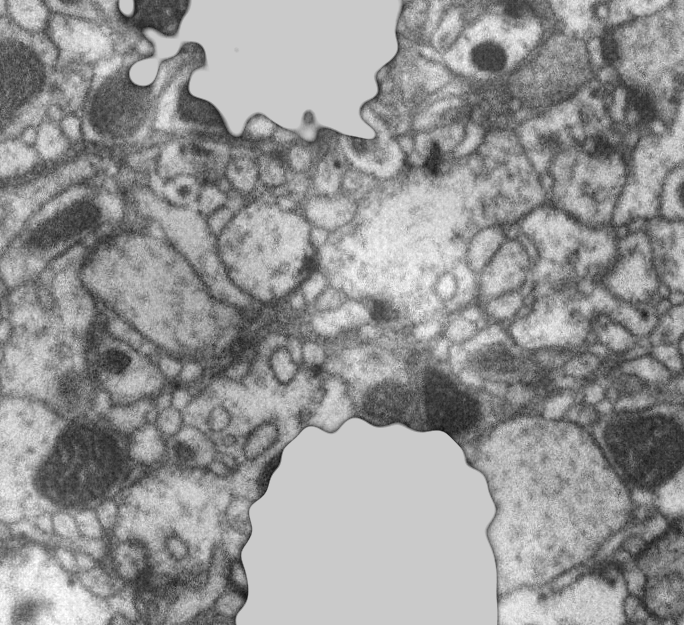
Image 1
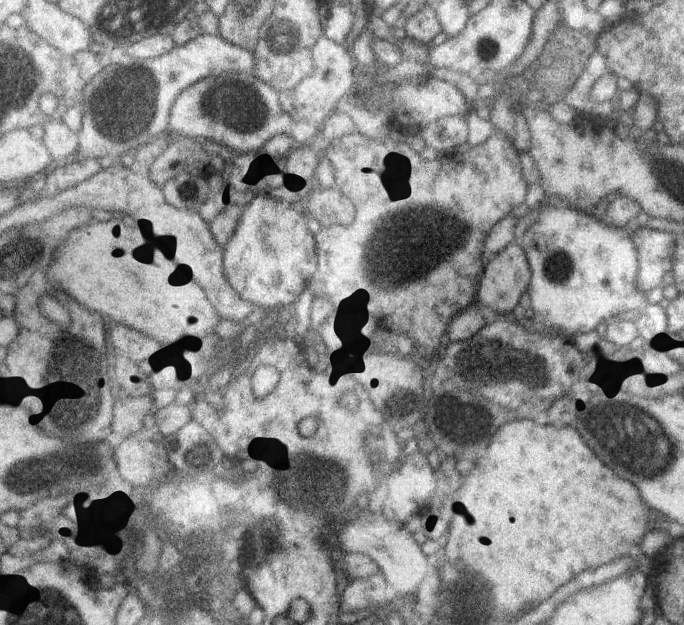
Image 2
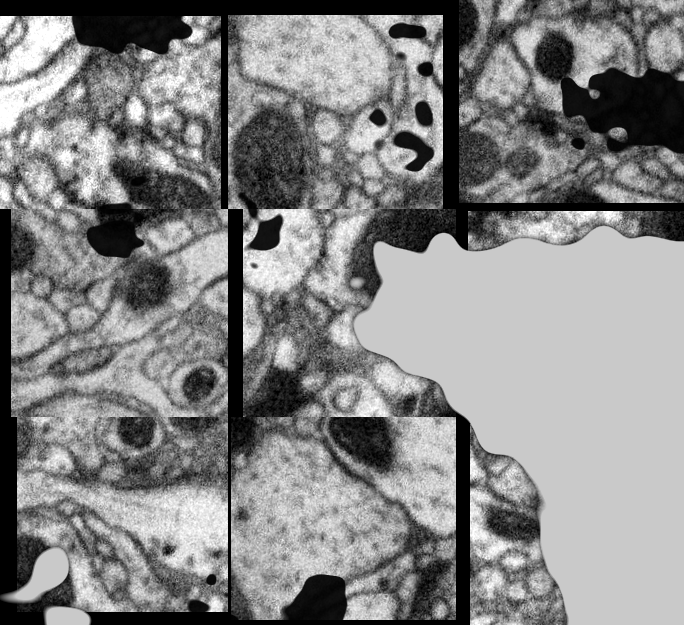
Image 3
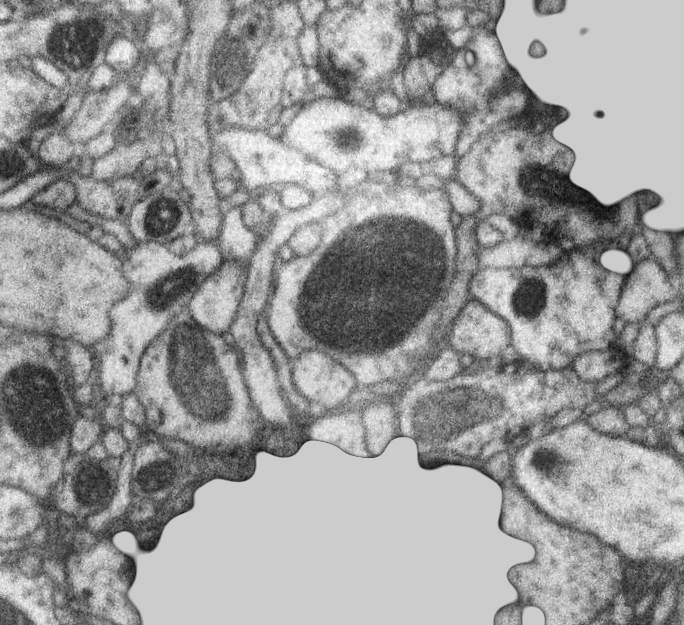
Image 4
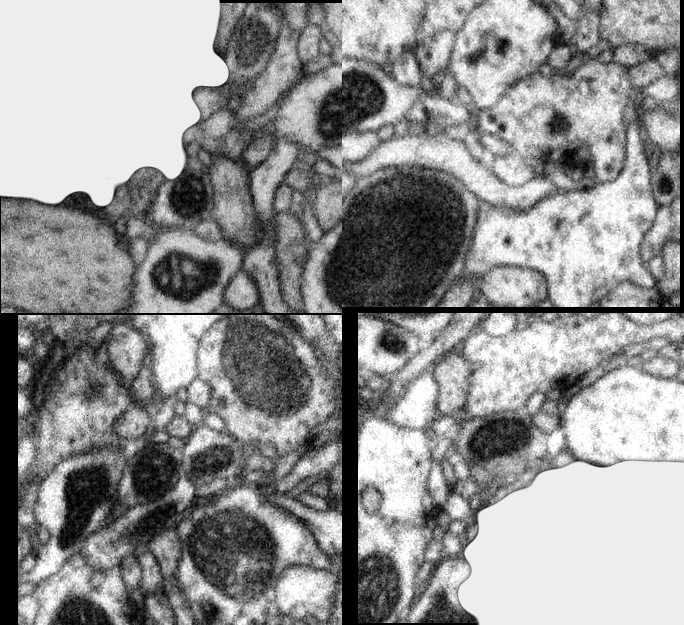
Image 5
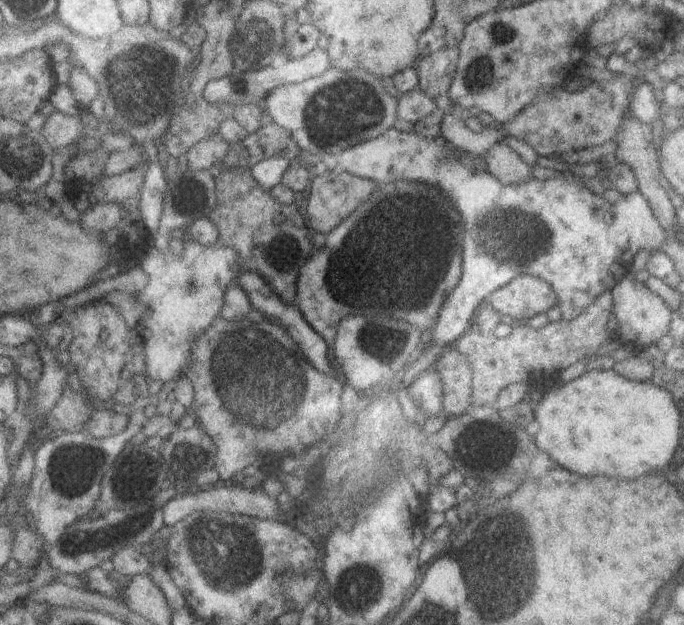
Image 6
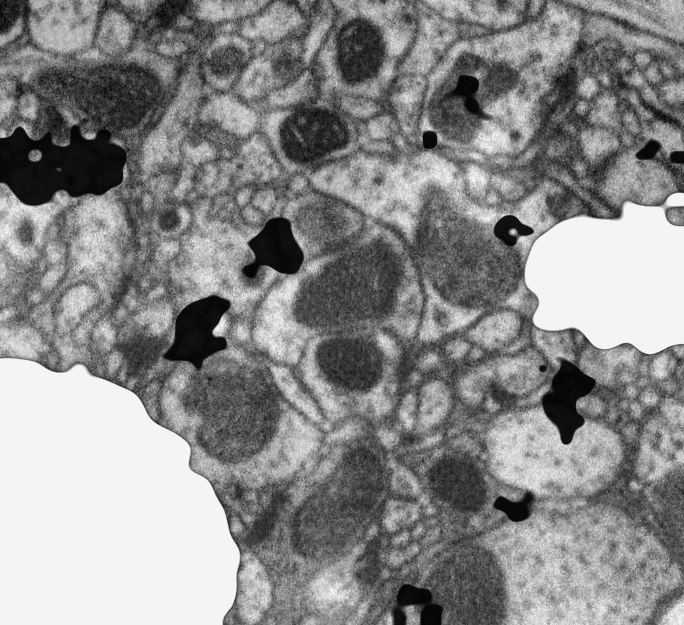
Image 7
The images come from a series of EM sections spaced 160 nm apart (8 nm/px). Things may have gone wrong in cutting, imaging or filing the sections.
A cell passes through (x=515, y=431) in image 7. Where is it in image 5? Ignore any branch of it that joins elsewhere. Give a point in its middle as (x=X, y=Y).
(x=638, y=425)

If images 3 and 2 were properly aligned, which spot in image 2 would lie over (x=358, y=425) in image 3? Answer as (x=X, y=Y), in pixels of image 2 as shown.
(x=603, y=416)

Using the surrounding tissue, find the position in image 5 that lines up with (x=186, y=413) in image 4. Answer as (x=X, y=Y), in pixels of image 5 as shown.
(x=244, y=390)

